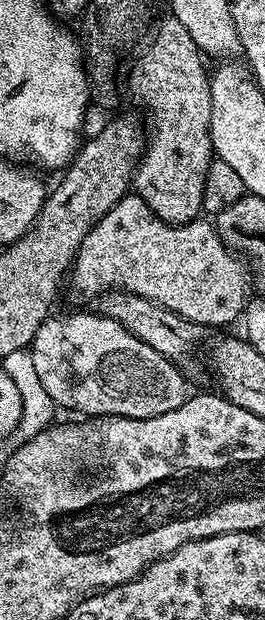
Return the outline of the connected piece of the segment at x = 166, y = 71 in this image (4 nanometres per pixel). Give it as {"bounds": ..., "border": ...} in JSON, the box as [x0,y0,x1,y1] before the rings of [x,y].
{"bounds":[128,16,214,226],"border":[[[171,16],[158,22],[152,43],[137,56],[128,74],[133,96],[152,113],[152,134],[150,130],[131,185],[157,218],[181,226],[197,221],[204,209],[204,173],[214,160],[210,140],[212,87],[209,67],[204,67],[205,59],[190,32]]]}

